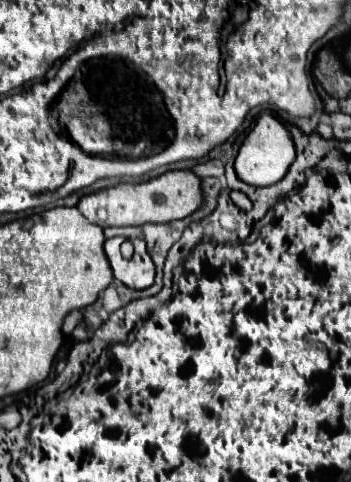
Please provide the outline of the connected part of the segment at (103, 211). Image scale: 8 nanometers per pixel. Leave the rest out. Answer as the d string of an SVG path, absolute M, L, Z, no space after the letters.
M171 170L147 182L127 182L111 188L103 188L99 192L87 194L79 200L77 210L93 224L107 226L141 226L145 222L171 222L181 220L195 212L201 206L201 186L199 178L191 170Z

